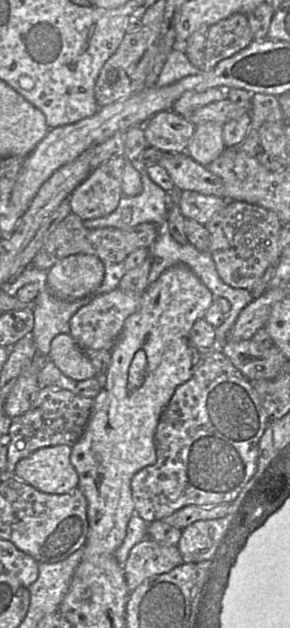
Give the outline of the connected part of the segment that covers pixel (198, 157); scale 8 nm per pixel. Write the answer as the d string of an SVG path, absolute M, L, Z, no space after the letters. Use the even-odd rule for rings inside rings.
M217 122L196 125L186 153L197 163L207 167L226 148L222 140L222 128L223 125Z

